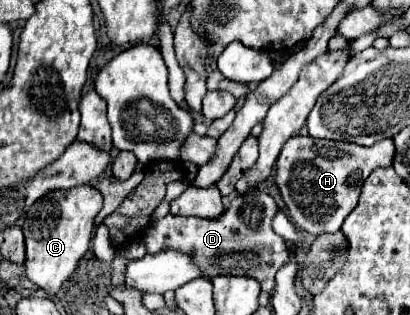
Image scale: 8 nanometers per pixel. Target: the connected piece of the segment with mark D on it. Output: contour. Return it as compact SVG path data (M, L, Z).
M260 190L238 194L218 218L184 218L168 214L158 222L148 224L144 230L144 246L148 254L162 250L186 252L206 278L214 276L250 276L262 284L264 292L274 286L274 274L286 264L286 242L274 234L272 218L278 212L276 202Z

